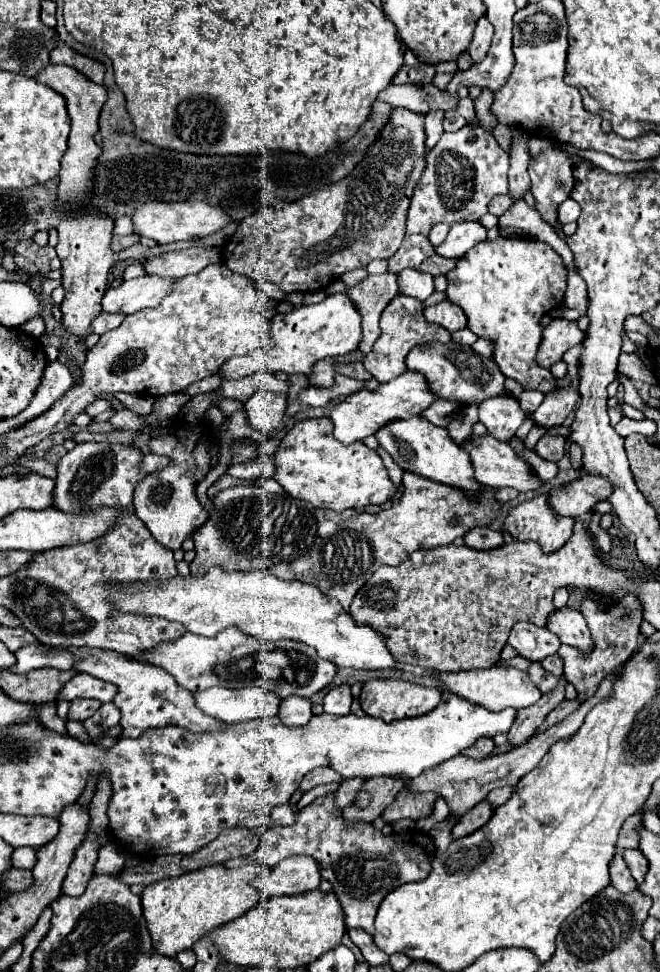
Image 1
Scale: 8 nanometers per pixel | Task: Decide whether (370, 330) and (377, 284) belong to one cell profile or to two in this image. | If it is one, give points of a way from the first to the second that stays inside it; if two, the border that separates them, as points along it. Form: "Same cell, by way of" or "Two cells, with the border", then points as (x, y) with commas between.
Same cell, by way of (370, 307)

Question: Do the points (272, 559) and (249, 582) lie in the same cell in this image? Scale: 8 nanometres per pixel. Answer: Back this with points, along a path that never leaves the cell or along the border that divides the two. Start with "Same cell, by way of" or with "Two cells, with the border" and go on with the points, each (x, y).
Two cells, with the border (195, 576), (205, 576), (212, 566), (217, 566), (228, 572), (268, 571), (279, 579), (304, 581), (319, 588)

